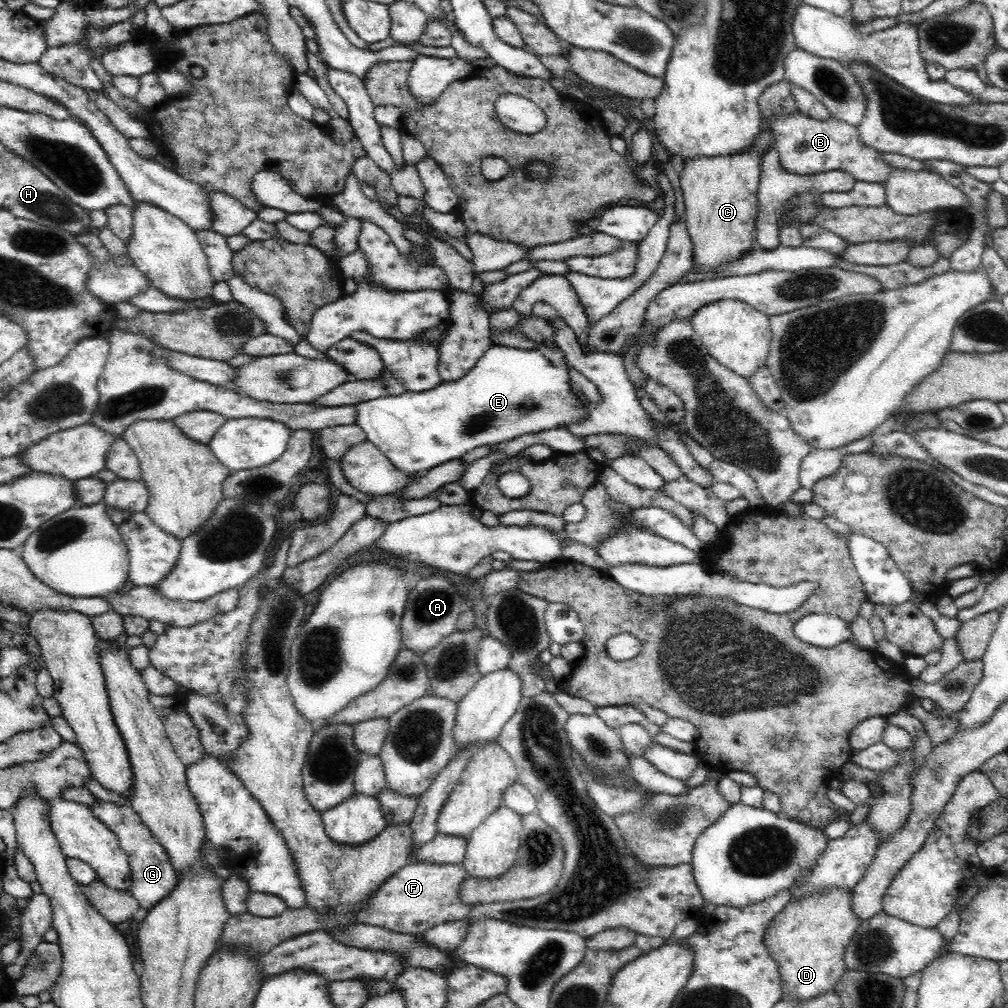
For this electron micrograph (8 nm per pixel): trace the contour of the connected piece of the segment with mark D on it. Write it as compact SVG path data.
M822 889L811 897L791 900L785 910L769 922L762 942L778 965L782 985L780 1000L810 1000L832 990L845 973L844 948L861 925L850 907L850 894L852 891L848 889Z

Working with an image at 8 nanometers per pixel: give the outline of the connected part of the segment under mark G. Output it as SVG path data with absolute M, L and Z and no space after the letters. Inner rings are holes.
M100 801L92 805L91 809L95 812L95 816L118 837L120 846L128 857L132 875L129 891L138 899L141 908L148 909L156 902L160 902L160 898L170 894L170 890L176 886L175 867L167 850L156 840L141 816L129 804L118 806L112 802Z

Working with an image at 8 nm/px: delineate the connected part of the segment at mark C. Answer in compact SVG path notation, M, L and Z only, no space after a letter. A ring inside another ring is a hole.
M786 80L774 82L764 88L756 100L756 106L760 111L760 132L754 136L755 140L750 146L744 146L744 150L732 155L698 156L684 159L680 172L680 183L684 193L686 227L693 242L693 266L695 268L703 266L710 272L712 268L720 264L728 264L732 258L736 258L736 254L744 254L744 251L756 247L754 231L759 207L757 189L762 172L762 158L768 149L775 146L771 124L780 115L787 117L800 113L794 95L791 94L791 85Z

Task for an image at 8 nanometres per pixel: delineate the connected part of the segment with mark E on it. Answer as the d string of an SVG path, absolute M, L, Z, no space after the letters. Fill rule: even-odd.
M554 343L552 346L537 346L536 350L492 344L460 378L440 380L430 390L406 391L358 403L355 423L398 470L408 474L424 473L446 461L460 459L478 446L499 445L526 434L538 434L585 421L592 405L584 405L573 391L569 368L565 352Z

